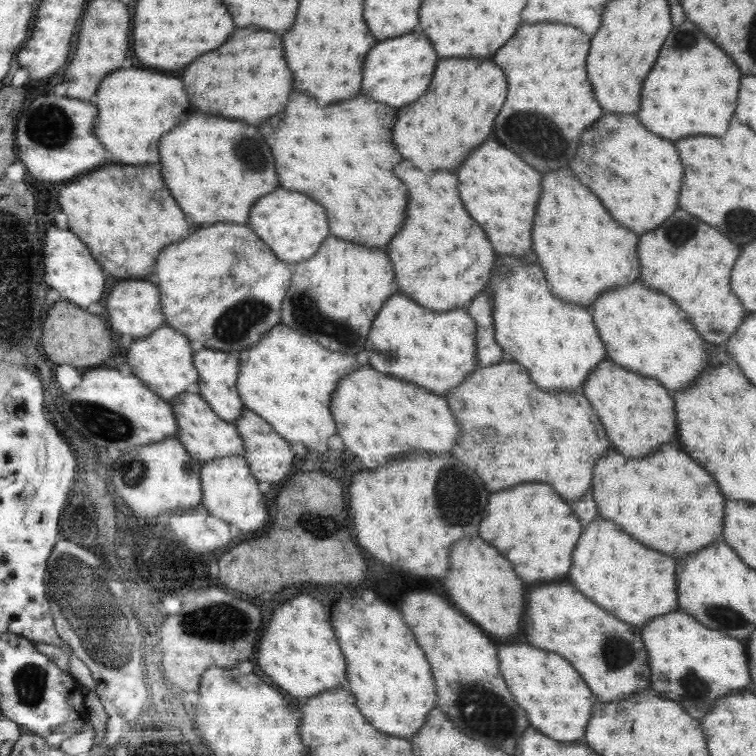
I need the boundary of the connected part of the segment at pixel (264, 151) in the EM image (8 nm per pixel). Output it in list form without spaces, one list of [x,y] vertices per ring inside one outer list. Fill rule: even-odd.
[[[194,114],[186,124],[174,128],[174,132],[166,134],[162,140],[162,172],[166,172],[166,184],[170,184],[170,192],[178,196],[178,204],[186,208],[186,216],[190,216],[196,224],[214,224],[214,222],[248,222],[248,212],[254,202],[270,194],[278,188],[278,178],[274,172],[274,158],[270,148],[264,144],[258,130],[240,120],[226,120],[206,114]]]

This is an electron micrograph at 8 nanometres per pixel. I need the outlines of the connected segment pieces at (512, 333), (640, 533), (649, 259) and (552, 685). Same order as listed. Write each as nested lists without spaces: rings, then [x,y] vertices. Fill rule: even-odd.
[[[498,256],[496,276],[490,280],[488,290],[493,306],[492,316],[496,342],[504,352],[505,361],[517,361],[524,365],[538,388],[546,388],[546,392],[560,392],[560,390],[582,390],[592,368],[606,356],[605,343],[597,331],[597,325],[589,308],[579,304],[569,303],[558,297],[550,288],[545,271],[539,264],[526,264],[514,256]]]
[[[666,444],[666,448],[658,448],[652,456],[644,458],[624,458],[620,452],[610,452],[610,456],[602,456],[602,464],[598,464],[598,472],[594,472],[594,500],[600,516],[606,520],[614,520],[622,524],[626,532],[638,536],[642,544],[650,544],[650,548],[658,552],[670,552],[670,556],[686,556],[694,550],[707,547],[716,538],[721,538],[722,520],[724,520],[724,496],[720,494],[714,478],[700,468],[690,456],[680,452],[676,444]]]
[[[678,210],[670,216],[670,220],[666,220],[666,224],[662,224],[662,228],[639,235],[637,252],[641,260],[641,284],[650,284],[648,287],[666,292],[666,296],[678,300],[678,304],[682,304],[682,308],[690,314],[689,321],[706,338],[706,342],[722,344],[729,340],[748,314],[740,298],[730,288],[732,266],[736,265],[734,262],[738,260],[740,248],[686,210]]]
[[[500,644],[498,648],[502,648],[502,672],[506,672],[506,680],[510,680],[518,704],[530,712],[534,728],[562,743],[584,740],[594,698],[572,664],[554,652],[544,652],[528,644]]]

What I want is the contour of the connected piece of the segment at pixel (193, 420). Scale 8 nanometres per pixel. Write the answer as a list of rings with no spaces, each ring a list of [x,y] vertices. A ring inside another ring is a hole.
[[[186,391],[168,403],[173,406],[174,414],[177,414],[176,437],[185,445],[186,452],[189,452],[190,456],[201,462],[229,456],[244,456],[244,439],[238,432],[237,425],[221,420],[205,397],[200,396],[197,391]]]

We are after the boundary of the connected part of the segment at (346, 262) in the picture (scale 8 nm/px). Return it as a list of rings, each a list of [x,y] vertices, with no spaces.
[[[330,236],[326,244],[321,244],[318,256],[312,260],[306,260],[306,264],[298,264],[294,272],[294,284],[290,284],[290,292],[286,294],[286,304],[282,304],[282,320],[284,324],[290,324],[290,328],[298,328],[298,332],[306,332],[306,336],[314,336],[320,344],[326,344],[326,348],[334,348],[334,352],[346,352],[346,354],[358,354],[365,349],[369,332],[386,303],[386,298],[398,292],[398,284],[394,282],[394,270],[392,262],[380,248],[364,248],[356,246],[348,240],[338,240]]]

